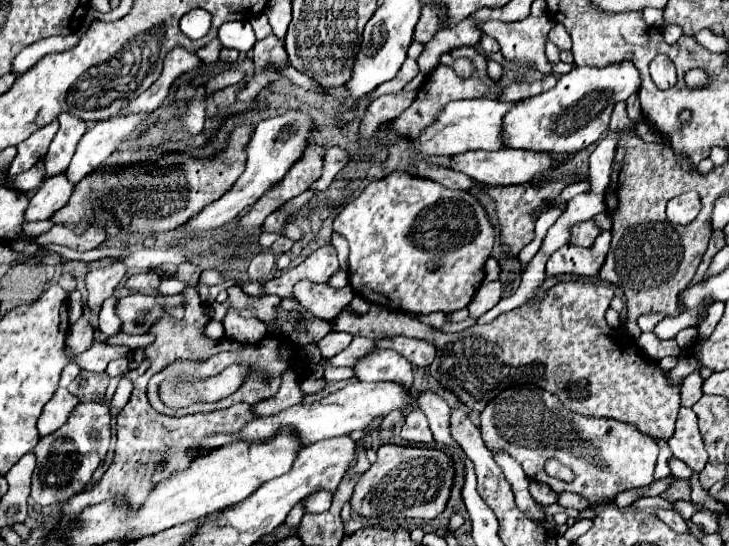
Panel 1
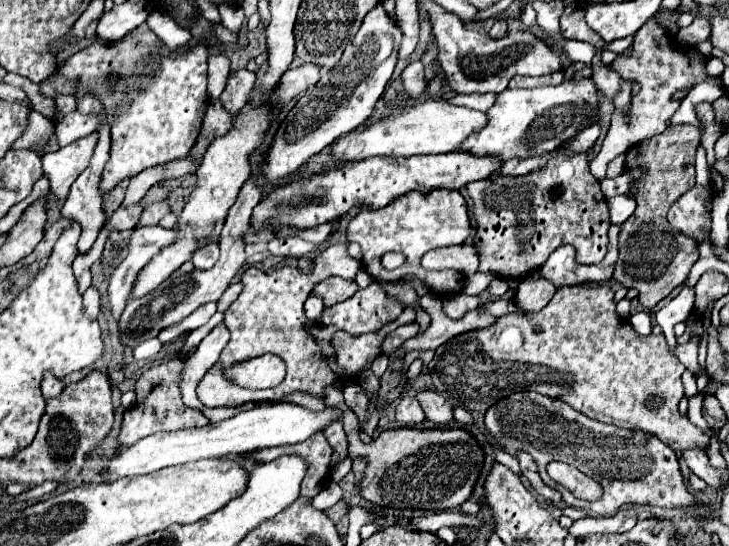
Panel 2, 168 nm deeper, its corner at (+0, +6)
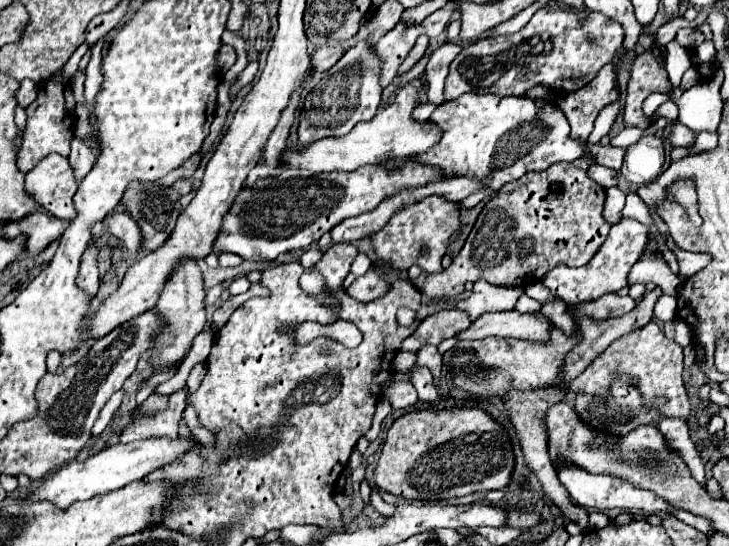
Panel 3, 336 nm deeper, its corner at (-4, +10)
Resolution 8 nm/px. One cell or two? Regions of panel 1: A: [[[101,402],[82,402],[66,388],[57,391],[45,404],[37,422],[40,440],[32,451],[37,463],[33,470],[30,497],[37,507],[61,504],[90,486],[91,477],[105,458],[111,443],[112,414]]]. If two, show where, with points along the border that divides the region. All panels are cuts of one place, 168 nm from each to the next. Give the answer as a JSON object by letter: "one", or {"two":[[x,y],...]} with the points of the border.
{"A":{"two":[[80,401],[71,409],[66,419],[58,427],[41,436]]}}

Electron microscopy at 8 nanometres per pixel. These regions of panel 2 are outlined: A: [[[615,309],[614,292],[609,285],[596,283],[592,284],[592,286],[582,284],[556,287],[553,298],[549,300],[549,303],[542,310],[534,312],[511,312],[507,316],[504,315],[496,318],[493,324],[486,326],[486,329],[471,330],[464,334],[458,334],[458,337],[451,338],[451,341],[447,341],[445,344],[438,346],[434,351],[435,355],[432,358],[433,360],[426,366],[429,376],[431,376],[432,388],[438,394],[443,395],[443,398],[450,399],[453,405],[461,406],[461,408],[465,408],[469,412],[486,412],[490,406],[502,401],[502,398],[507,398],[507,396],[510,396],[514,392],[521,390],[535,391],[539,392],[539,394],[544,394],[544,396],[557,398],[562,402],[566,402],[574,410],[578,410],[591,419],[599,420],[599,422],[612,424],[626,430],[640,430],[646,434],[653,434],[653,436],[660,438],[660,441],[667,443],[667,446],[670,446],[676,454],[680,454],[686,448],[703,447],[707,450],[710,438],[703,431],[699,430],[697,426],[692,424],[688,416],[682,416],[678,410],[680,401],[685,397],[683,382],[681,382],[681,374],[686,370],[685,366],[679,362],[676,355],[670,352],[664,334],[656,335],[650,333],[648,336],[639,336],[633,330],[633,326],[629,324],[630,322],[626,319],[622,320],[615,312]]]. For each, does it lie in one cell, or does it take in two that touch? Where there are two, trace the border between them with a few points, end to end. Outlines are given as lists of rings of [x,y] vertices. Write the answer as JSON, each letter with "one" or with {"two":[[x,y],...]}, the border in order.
{"A":"one"}

